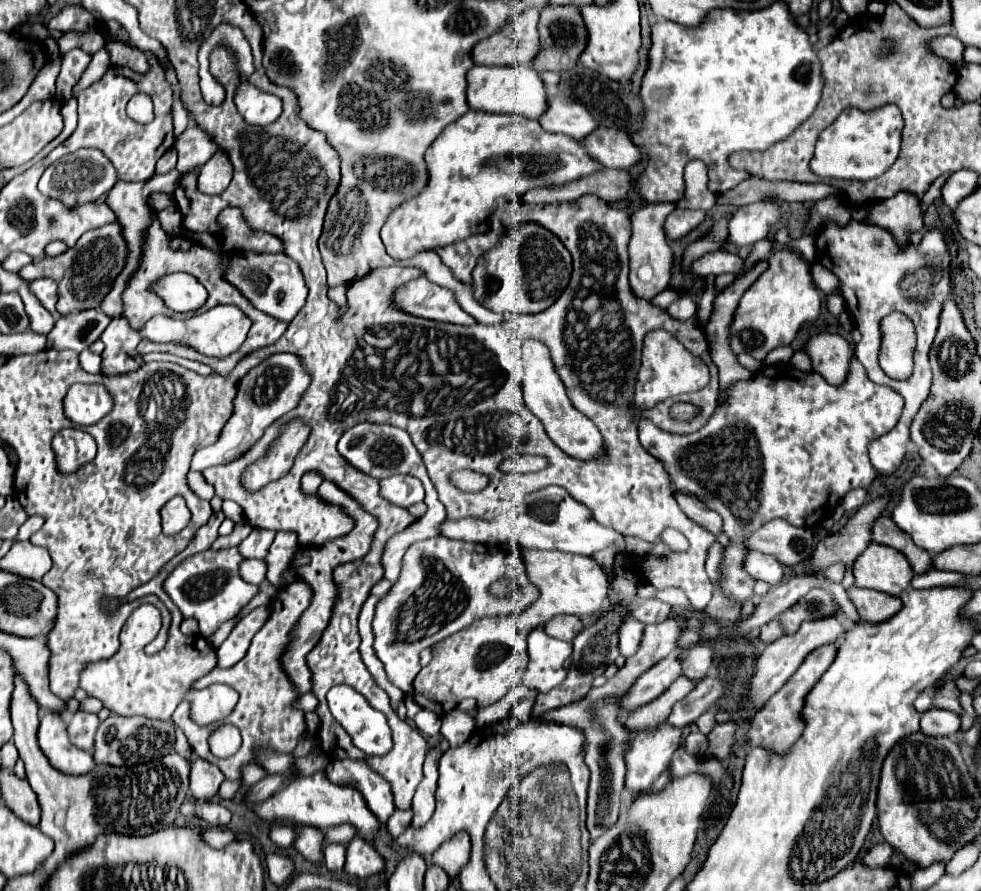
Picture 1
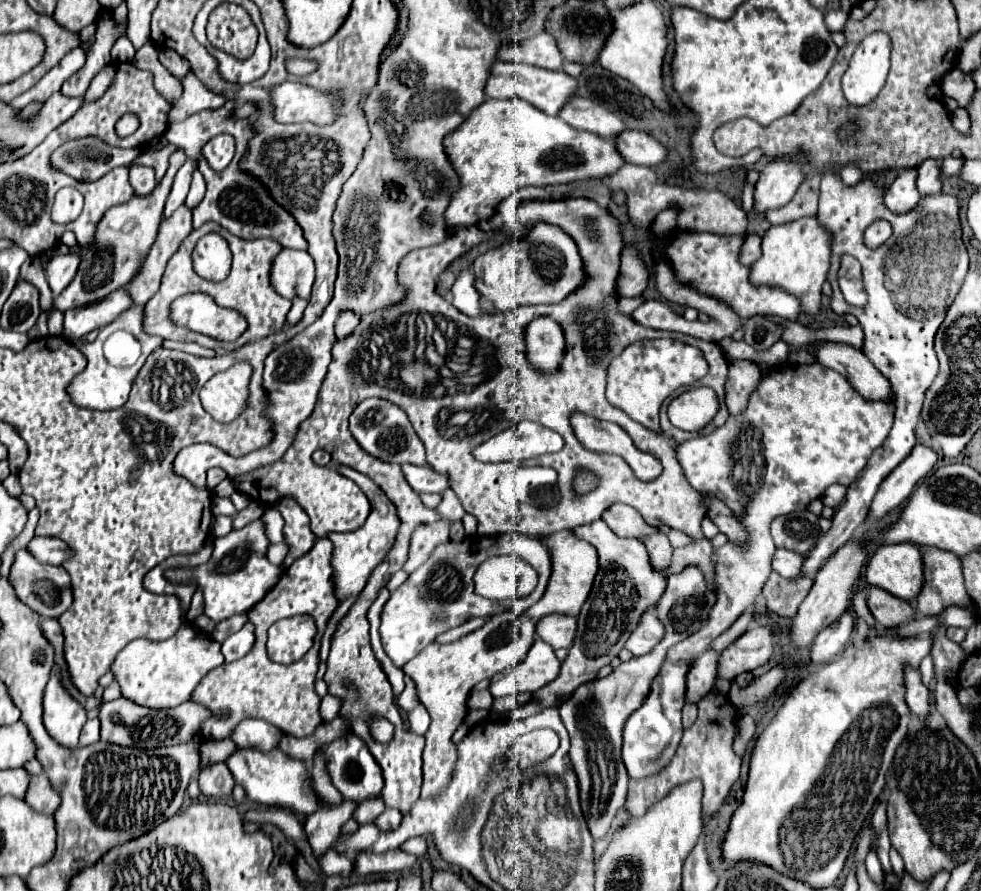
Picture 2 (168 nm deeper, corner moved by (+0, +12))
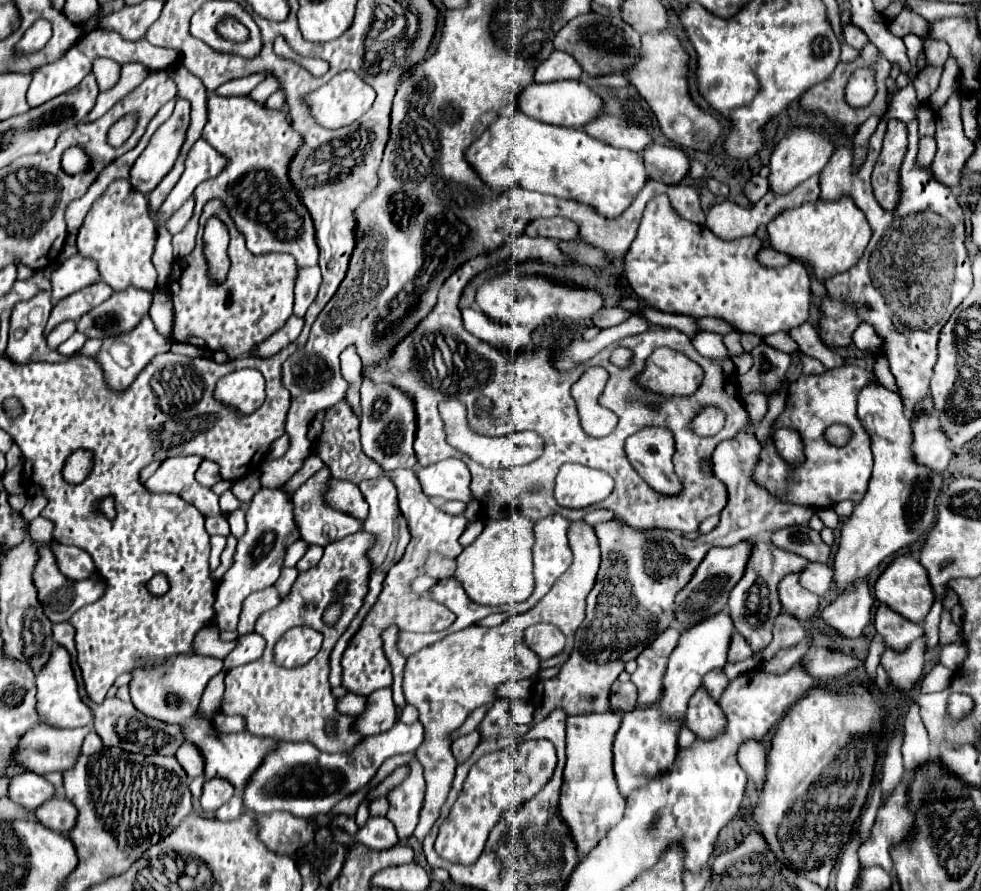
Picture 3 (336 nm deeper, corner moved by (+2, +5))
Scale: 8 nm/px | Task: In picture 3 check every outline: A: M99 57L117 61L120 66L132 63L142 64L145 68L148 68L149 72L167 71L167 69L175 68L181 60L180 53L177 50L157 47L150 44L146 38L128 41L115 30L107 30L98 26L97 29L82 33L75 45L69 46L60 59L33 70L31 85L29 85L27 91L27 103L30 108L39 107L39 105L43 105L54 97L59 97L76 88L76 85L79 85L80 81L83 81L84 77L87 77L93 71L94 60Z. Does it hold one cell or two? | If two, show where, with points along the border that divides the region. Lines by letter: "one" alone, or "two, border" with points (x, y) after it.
A: one

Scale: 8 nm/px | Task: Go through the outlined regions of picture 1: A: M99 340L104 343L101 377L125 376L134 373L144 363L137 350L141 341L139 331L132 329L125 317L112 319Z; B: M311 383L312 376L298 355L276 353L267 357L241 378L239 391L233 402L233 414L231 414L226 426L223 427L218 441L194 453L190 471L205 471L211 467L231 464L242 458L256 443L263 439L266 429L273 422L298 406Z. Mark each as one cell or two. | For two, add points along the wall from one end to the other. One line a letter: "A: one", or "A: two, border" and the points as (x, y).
A: one
B: one

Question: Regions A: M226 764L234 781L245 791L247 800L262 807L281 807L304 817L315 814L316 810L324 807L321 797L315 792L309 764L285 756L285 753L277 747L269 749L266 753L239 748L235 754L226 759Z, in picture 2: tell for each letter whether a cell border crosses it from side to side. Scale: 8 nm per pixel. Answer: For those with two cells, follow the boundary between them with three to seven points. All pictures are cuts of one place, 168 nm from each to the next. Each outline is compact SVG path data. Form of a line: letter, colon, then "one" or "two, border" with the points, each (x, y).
A: one

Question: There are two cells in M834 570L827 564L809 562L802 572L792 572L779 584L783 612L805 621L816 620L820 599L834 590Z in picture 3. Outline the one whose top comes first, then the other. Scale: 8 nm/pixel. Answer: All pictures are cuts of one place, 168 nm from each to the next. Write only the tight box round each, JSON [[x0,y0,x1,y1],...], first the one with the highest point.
[[799,562,834,597],[780,572,821,622]]

